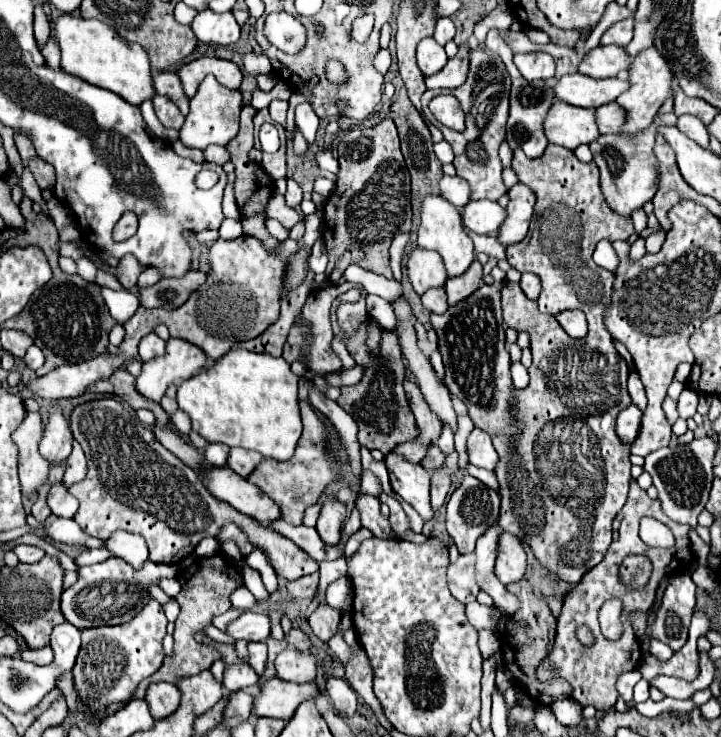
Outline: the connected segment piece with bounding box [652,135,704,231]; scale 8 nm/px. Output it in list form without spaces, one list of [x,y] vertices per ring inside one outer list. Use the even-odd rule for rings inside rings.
[[[656,135],[656,143],[654,143],[654,155],[658,159],[658,191],[652,199],[654,203],[654,215],[660,221],[662,229],[668,231],[670,229],[670,219],[668,219],[668,211],[674,203],[678,203],[684,197],[692,197],[694,201],[702,203],[704,195],[696,193],[690,185],[686,185],[686,181],[682,179],[674,153],[668,147],[668,143],[664,141],[662,135]]]

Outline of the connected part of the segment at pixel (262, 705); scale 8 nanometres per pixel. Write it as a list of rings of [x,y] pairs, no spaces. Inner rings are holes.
[[[278,677],[268,679],[254,697],[252,719],[276,717],[288,721],[302,701],[314,699],[316,695],[318,695],[318,687],[314,683],[298,685],[298,683],[286,683]]]

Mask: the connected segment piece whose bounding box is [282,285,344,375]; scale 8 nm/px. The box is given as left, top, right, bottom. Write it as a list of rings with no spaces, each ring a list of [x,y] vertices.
[[[318,287],[314,289],[310,295],[308,295],[308,301],[302,309],[302,321],[298,325],[294,325],[290,329],[290,335],[286,339],[286,345],[284,345],[284,359],[288,363],[294,363],[294,361],[300,361],[300,359],[306,359],[308,363],[308,369],[312,373],[330,373],[330,371],[336,371],[342,367],[340,359],[336,357],[336,353],[332,351],[330,347],[330,341],[334,337],[332,333],[332,325],[330,325],[330,307],[332,307],[332,301],[342,293],[344,289],[340,287]]]

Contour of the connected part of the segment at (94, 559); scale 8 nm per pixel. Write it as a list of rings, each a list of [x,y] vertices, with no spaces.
[[[86,549],[78,559],[74,559],[74,563],[78,565],[78,567],[82,567],[82,565],[92,565],[92,563],[100,563],[100,561],[104,561],[104,559],[110,559],[110,557],[114,557],[108,549]]]

